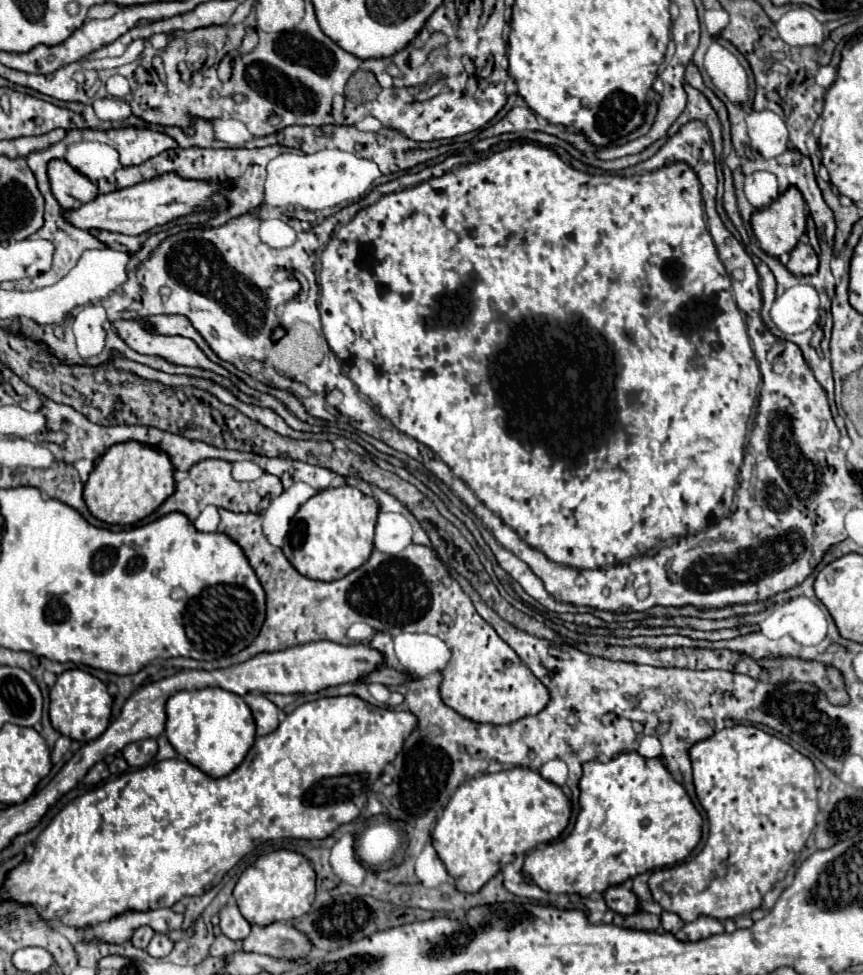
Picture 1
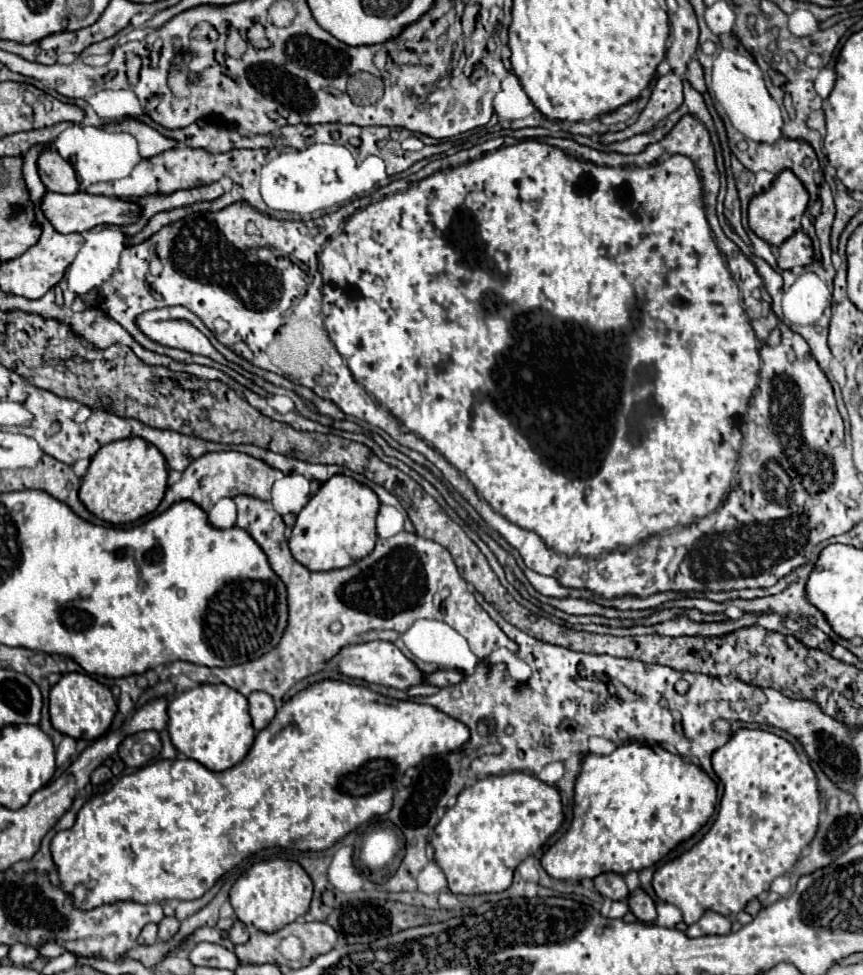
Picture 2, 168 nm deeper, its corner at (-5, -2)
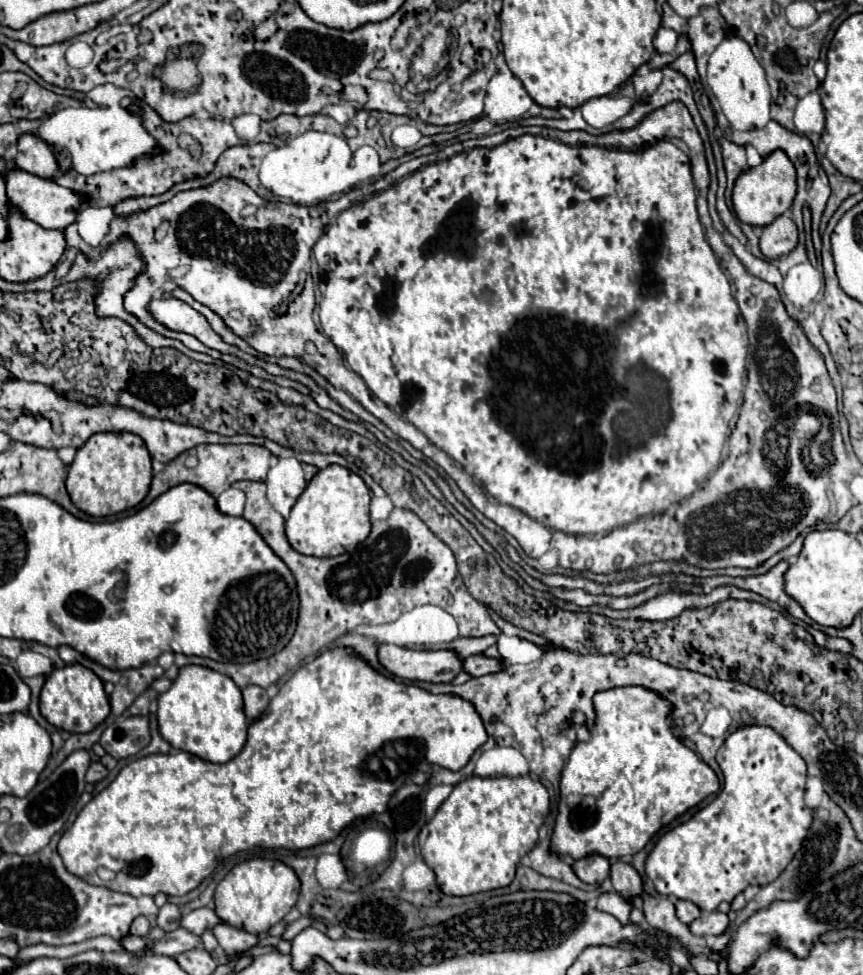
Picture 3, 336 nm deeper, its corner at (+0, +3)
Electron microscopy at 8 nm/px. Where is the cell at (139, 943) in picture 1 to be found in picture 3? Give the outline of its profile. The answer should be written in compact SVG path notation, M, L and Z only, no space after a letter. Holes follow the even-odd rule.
M136 917L134 923L132 923L132 927L130 927L130 935L140 935L140 937L144 937L144 935L148 935L148 931L150 931L150 921L148 921L148 917Z

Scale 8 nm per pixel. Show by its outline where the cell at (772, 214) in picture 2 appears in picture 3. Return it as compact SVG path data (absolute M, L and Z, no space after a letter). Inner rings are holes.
M774 151L768 155L760 167L752 167L740 175L734 183L732 191L732 203L736 217L742 223L748 223L752 227L768 227L774 219L784 215L796 197L796 169L792 167L792 161L784 155L784 151Z

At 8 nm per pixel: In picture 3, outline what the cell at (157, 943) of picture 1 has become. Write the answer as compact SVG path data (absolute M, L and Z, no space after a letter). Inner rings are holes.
M166 903L164 907L160 907L156 921L158 921L158 927L162 927L164 931L172 931L180 925L180 917L182 917L180 909L172 903Z

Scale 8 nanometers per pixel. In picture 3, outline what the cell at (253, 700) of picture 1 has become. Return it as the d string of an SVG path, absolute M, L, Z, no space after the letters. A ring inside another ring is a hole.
M250 685L250 687L242 689L242 695L244 695L244 711L246 711L248 721L260 717L268 709L270 697L266 695L266 691L262 687Z

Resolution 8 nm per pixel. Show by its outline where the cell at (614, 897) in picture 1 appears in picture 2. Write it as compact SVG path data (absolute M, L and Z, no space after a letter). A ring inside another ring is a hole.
M603 872L601 876L595 876L593 886L601 896L611 898L611 900L625 900L629 896L629 888L623 876L615 872Z

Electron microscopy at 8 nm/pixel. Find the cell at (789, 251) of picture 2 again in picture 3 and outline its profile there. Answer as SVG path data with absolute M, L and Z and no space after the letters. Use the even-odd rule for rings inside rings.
M780 215L780 219L762 229L760 249L768 259L788 255L796 245L798 245L798 227L788 215Z

